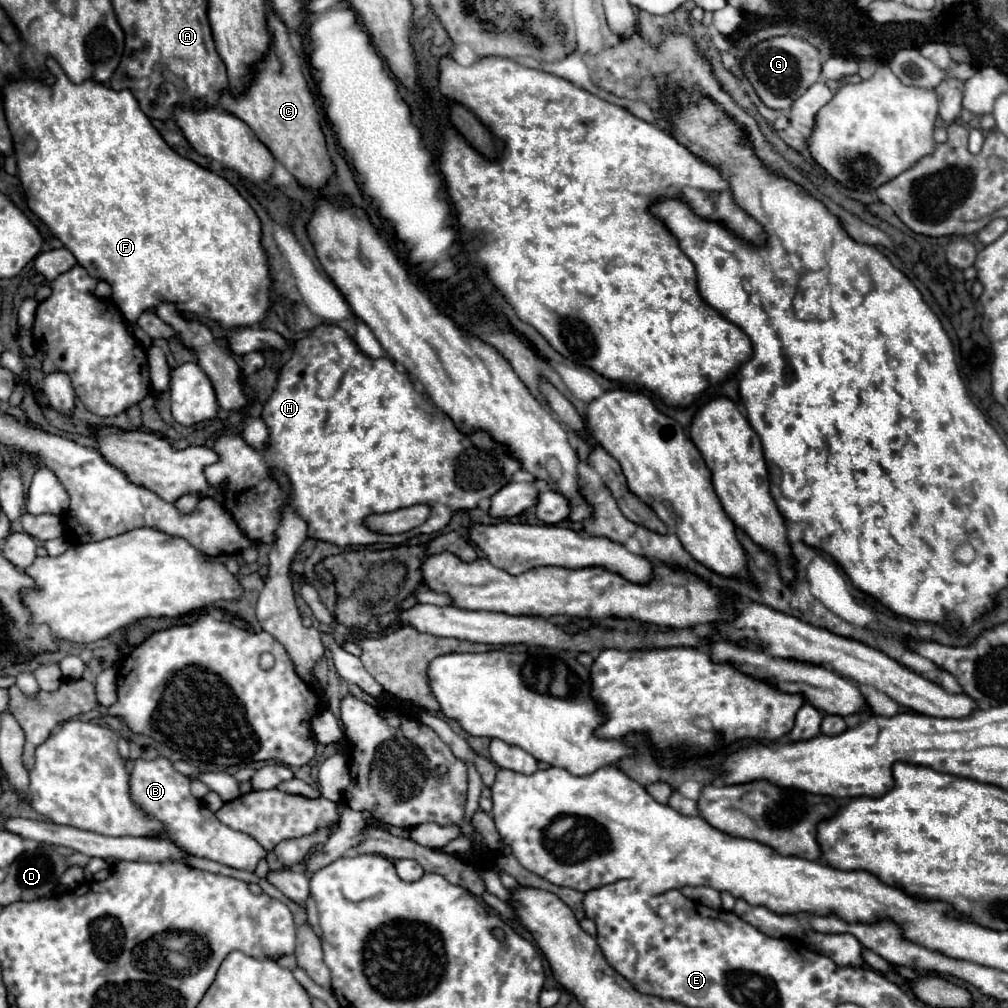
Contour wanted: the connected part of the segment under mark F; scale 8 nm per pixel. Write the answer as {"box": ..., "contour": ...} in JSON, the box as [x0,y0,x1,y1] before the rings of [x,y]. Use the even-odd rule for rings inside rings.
{"box":[5,59,271,329],"contour":[[[47,59],[49,71],[55,75],[55,83],[51,87],[23,79],[15,81],[5,87],[5,115],[7,123],[13,135],[13,147],[17,155],[17,173],[27,197],[29,209],[55,233],[55,237],[75,255],[77,263],[87,269],[87,273],[99,281],[107,281],[113,289],[113,301],[121,309],[123,317],[133,325],[135,317],[139,313],[153,309],[161,303],[177,303],[179,313],[195,313],[201,317],[207,317],[211,321],[221,323],[225,329],[239,329],[249,327],[255,323],[261,323],[267,317],[269,305],[271,305],[271,277],[269,277],[269,265],[267,265],[267,253],[261,245],[261,221],[251,209],[251,205],[237,193],[237,189],[219,177],[213,171],[207,171],[199,167],[197,163],[177,155],[157,133],[157,129],[151,125],[149,117],[139,109],[139,103],[135,101],[131,91],[113,91],[105,85],[95,85],[93,81],[85,81],[83,85],[75,85],[59,67],[55,59]]]}

